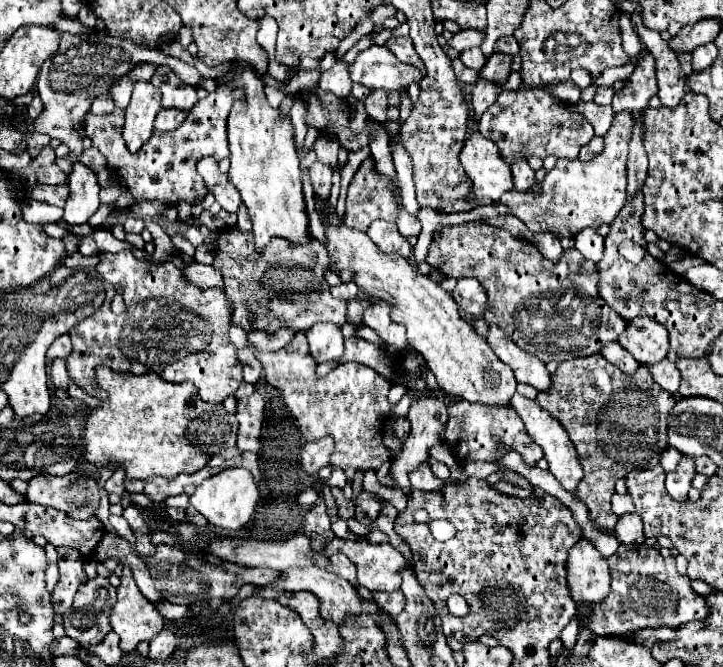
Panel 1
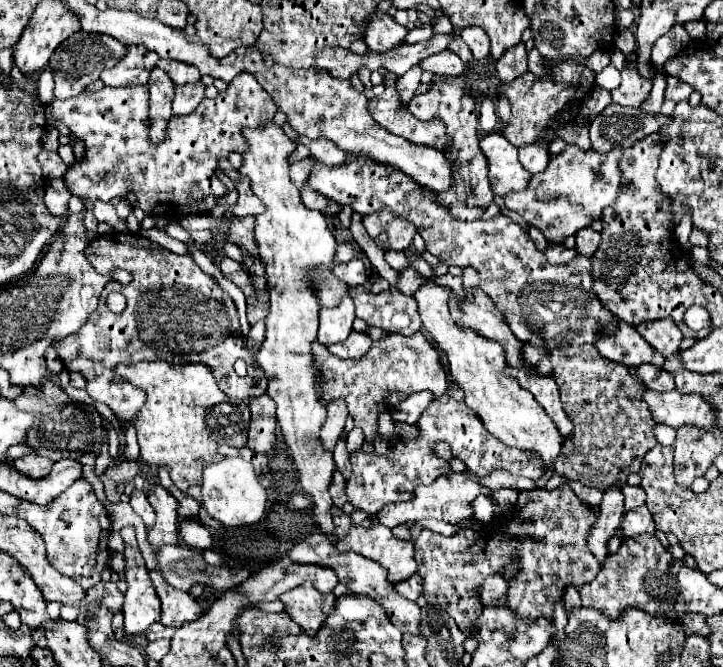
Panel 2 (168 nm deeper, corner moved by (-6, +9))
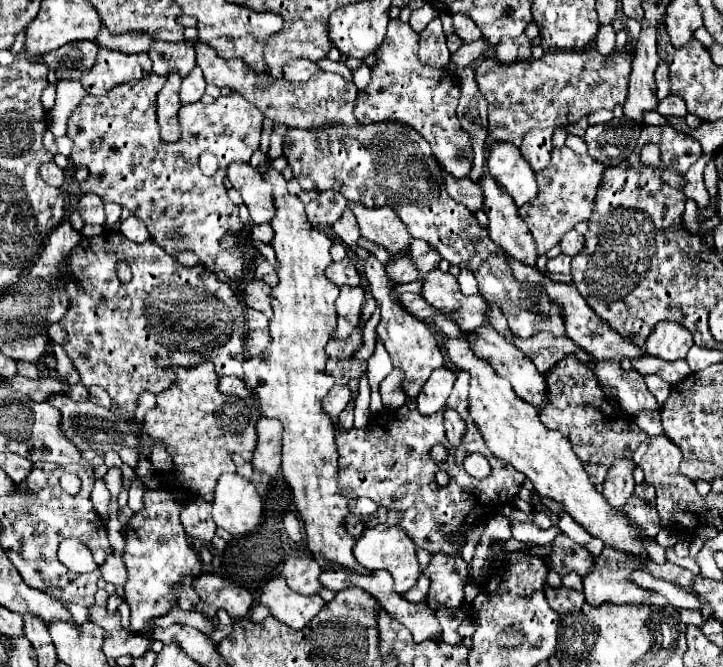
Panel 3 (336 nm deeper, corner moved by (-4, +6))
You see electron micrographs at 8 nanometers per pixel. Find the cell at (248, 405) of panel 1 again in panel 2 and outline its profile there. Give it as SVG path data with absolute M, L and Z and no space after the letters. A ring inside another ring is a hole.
M263 394L251 400L249 408L251 408L251 426L247 446L255 452L267 454L275 446L275 430L277 430L275 402L267 394Z

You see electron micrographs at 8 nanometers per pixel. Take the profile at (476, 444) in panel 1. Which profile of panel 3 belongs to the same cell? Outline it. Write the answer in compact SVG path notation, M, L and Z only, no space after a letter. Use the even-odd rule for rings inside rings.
M459 371L457 373L457 381L453 387L451 397L447 399L447 407L455 409L465 421L467 421L467 435L463 437L463 443L459 449L449 449L447 447L447 461L437 465L433 463L433 459L429 457L429 451L433 445L437 443L447 443L445 441L445 427L443 427L443 409L433 413L433 415L421 415L415 399L409 399L395 411L383 411L377 417L371 417L369 423L363 429L353 427L351 431L343 431L339 429L339 421L333 419L335 425L335 441L337 441L337 449L339 449L339 483L345 487L345 491L353 497L369 497L373 499L379 507L387 507L387 509L399 509L403 511L403 519L411 521L411 539L419 549L425 549L431 555L457 555L459 553L459 545L453 543L453 537L459 537L459 541L463 543L467 537L467 531L481 521L483 517L491 517L495 507L505 505L509 501L513 501L519 493L519 489L525 483L525 475L521 475L519 471L515 471L513 465L507 463L507 467L503 467L503 461L497 459L495 455L487 453L485 441L477 429L475 423L471 423L469 419L469 373L467 371ZM469 453L485 453L489 455L491 463L493 463L493 473L489 477L485 477L483 481L477 481L473 477L469 477L463 469L463 457L467 457ZM441 469L449 469L449 483L445 487L437 485L435 481L435 473Z

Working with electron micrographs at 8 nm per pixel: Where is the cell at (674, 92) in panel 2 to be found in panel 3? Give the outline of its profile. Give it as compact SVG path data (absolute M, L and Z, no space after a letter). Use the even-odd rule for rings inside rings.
M671 95L671 97L663 99L663 101L659 103L657 111L659 111L661 115L671 115L671 117L681 117L681 119L687 115L685 103L681 103L681 97L677 97L677 95Z

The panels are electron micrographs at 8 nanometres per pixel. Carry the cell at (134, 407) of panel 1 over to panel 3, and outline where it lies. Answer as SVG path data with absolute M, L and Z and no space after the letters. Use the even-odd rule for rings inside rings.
M209 361L189 369L177 367L177 379L167 391L157 395L157 407L147 411L143 419L145 433L153 441L167 443L181 479L185 479L199 497L213 493L221 473L235 473L235 465L231 461L233 453L251 461L257 445L255 425L261 415L255 409L253 399L223 395L217 389L217 383L219 377Z

